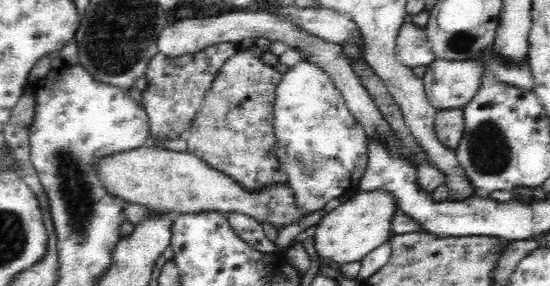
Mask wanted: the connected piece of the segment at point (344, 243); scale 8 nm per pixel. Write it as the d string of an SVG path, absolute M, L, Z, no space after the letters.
M386 190L358 191L333 211L326 213L315 226L313 243L315 253L323 263L355 263L371 253L373 249L390 241L392 233L392 217L397 210L396 198Z

